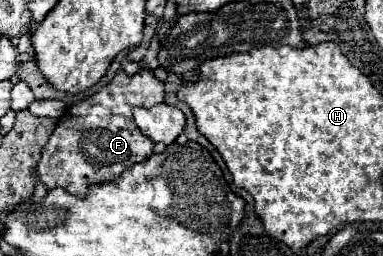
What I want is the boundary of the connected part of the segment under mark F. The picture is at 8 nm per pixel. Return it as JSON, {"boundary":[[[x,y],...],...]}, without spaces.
{"boundary":[[[139,70],[137,76],[115,76],[105,88],[59,118],[55,132],[43,146],[37,166],[41,182],[49,190],[61,186],[75,196],[85,196],[89,186],[109,182],[129,166],[147,160],[149,154],[153,154],[153,142],[137,130],[133,108],[155,106],[159,102],[163,102],[163,82],[159,82],[151,70]]]}

